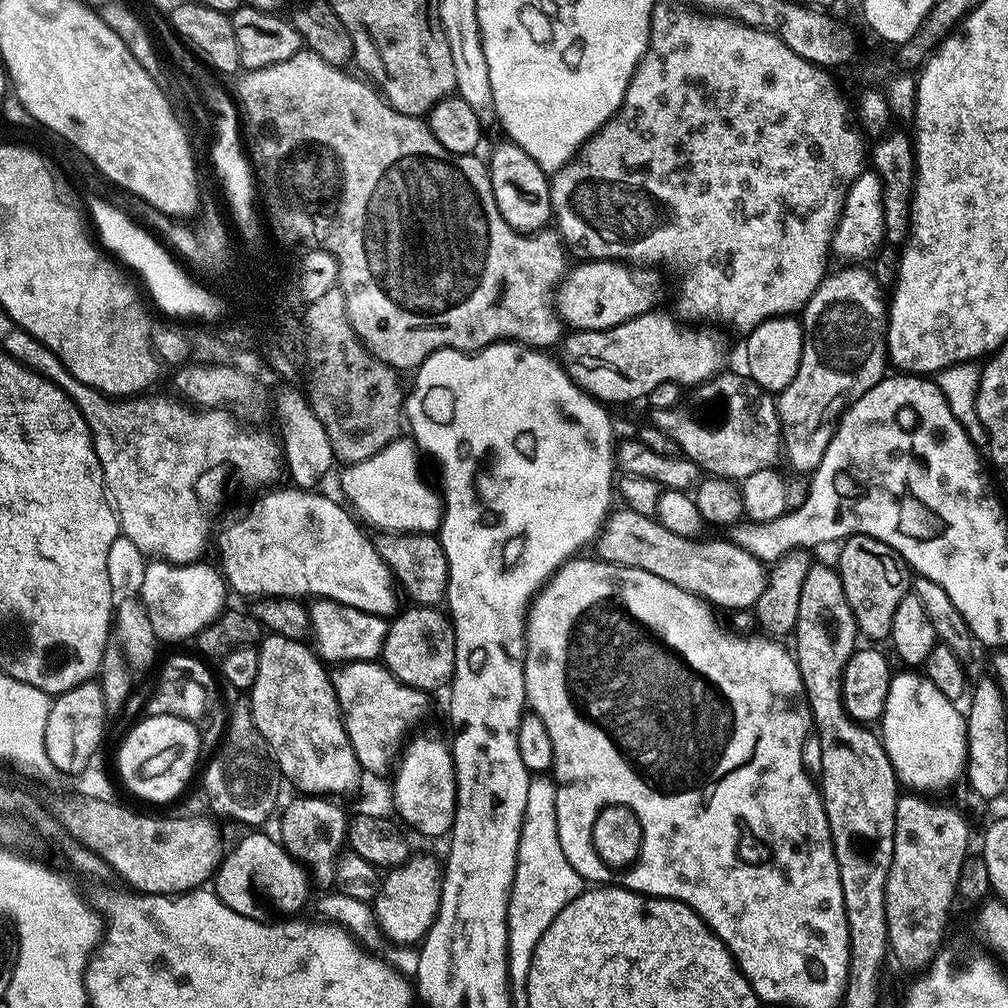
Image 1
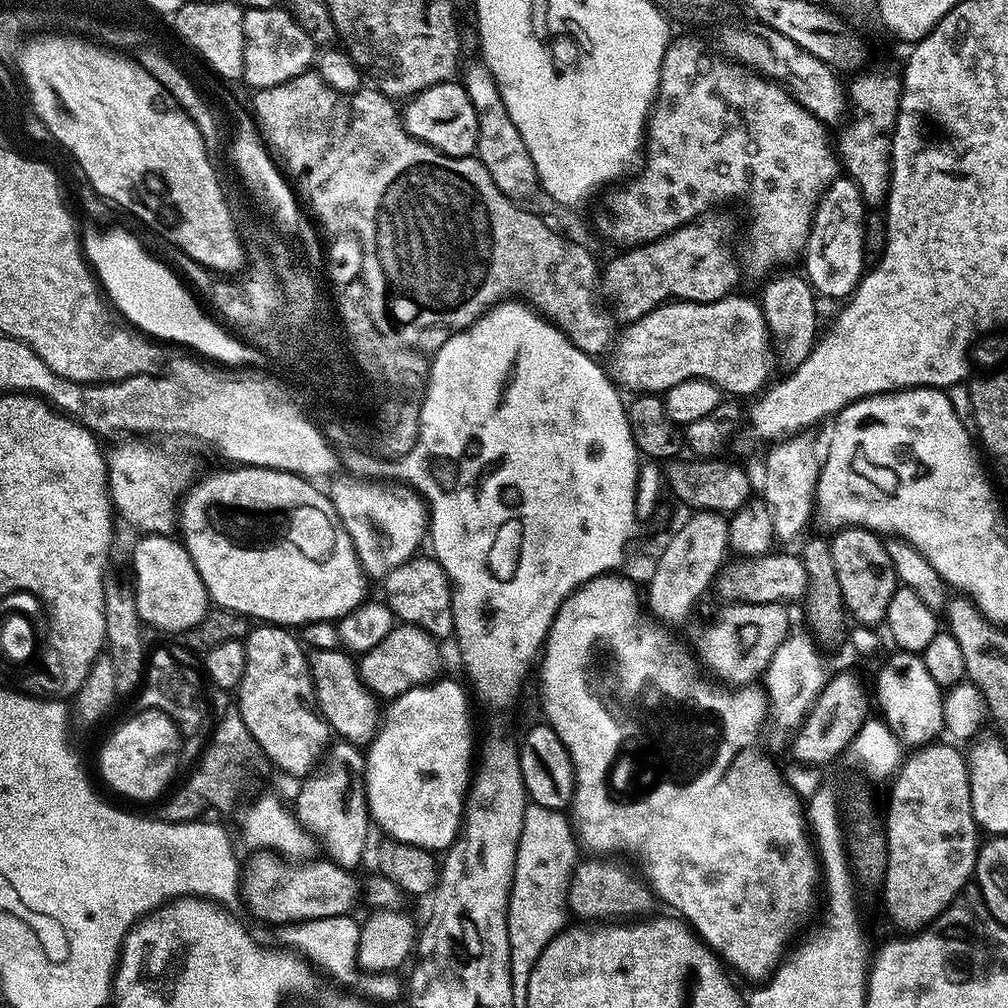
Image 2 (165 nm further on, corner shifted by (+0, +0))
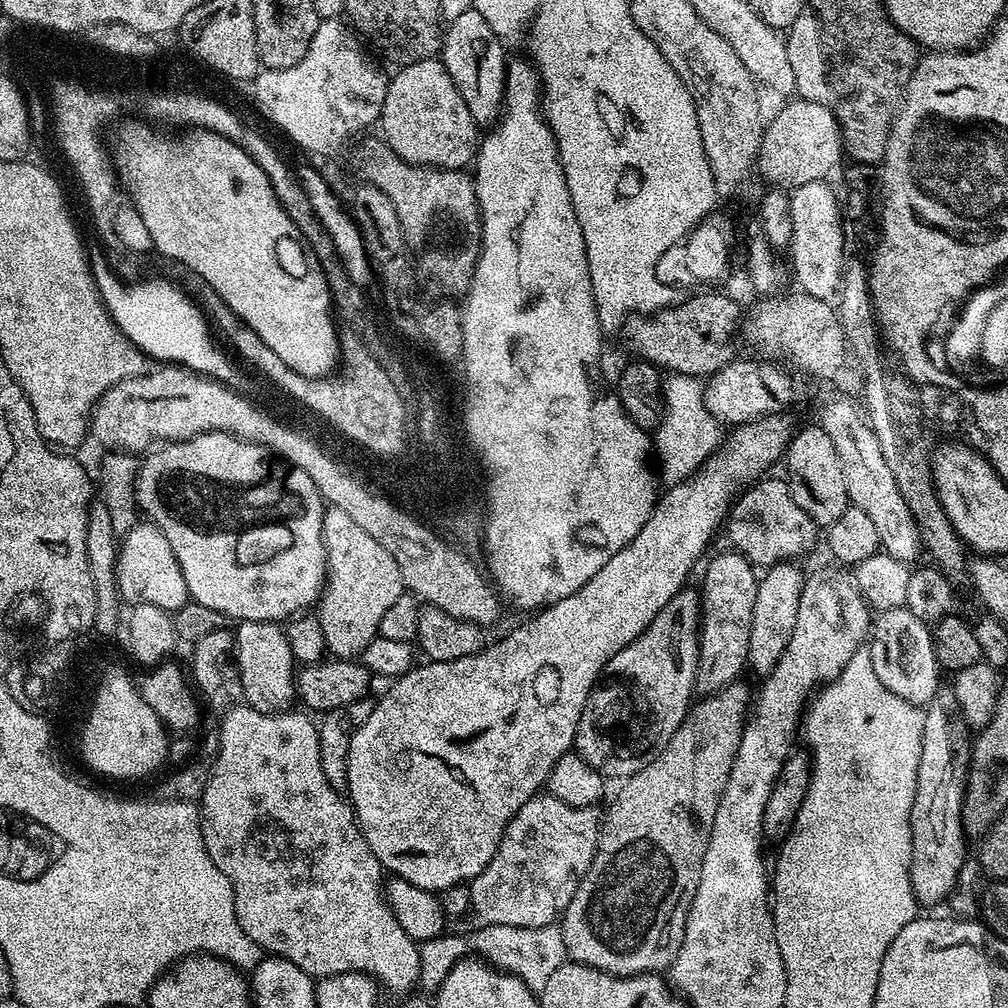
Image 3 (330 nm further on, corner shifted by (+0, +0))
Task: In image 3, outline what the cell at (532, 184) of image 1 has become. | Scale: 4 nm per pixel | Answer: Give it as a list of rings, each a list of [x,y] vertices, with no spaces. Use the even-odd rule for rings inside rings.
[[[476,8],[466,10],[466,14],[454,18],[454,22],[443,29],[442,59],[446,70],[450,78],[454,78],[454,86],[458,86],[458,94],[462,94],[466,110],[470,110],[470,118],[484,130],[499,121],[504,107],[504,83],[508,80],[508,60],[504,52],[504,41],[490,30],[490,22],[486,22]]]

